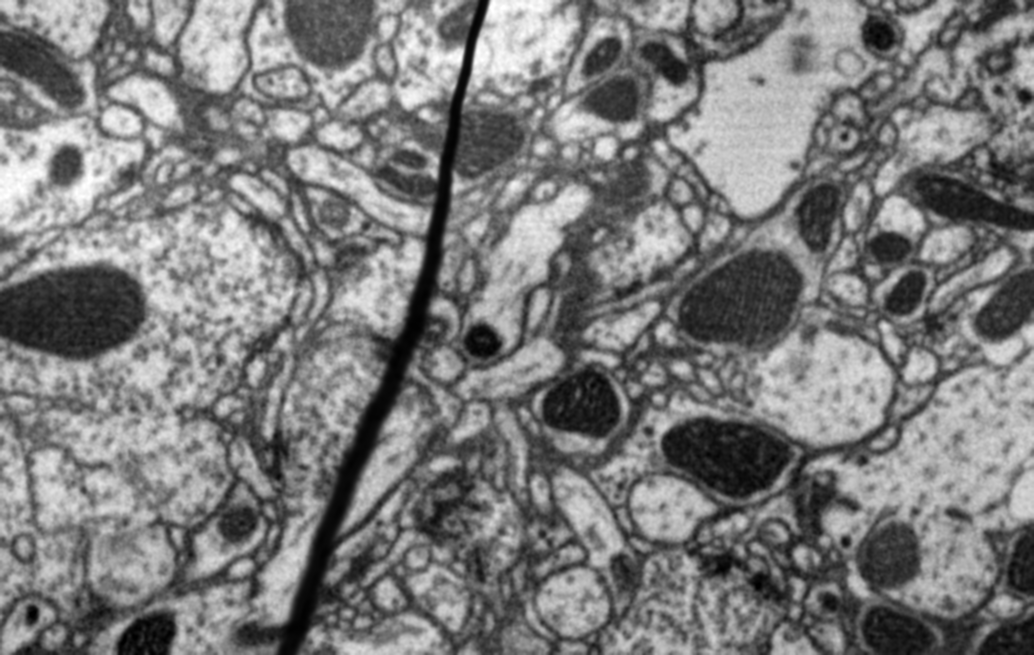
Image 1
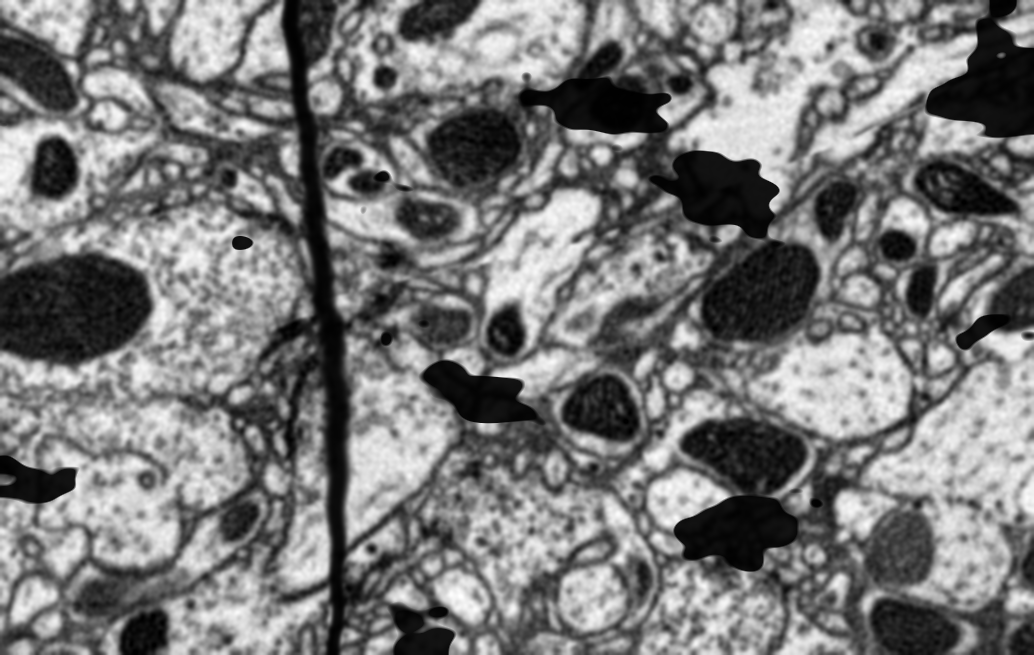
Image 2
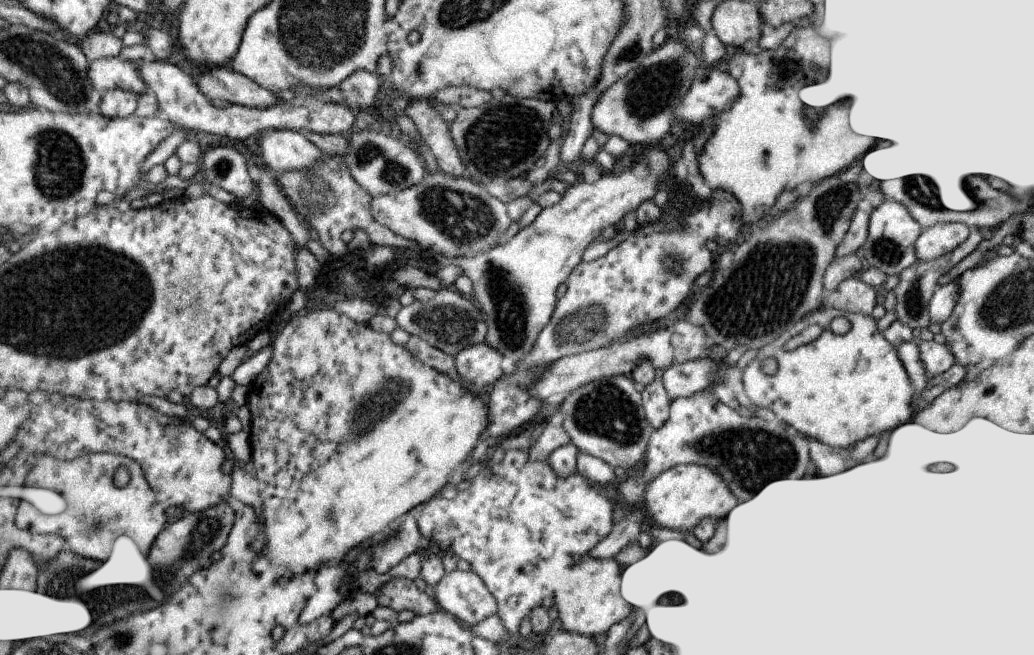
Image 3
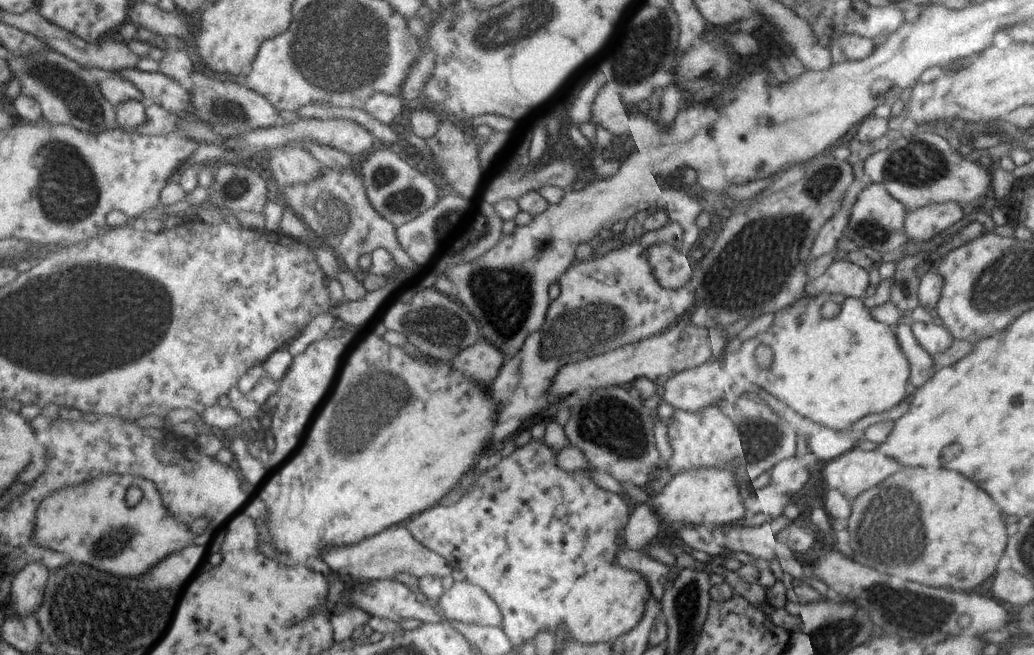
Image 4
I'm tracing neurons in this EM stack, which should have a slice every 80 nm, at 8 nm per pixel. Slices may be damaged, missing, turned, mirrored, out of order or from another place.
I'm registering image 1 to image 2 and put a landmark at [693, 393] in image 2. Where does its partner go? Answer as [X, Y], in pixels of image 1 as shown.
[676, 393]

